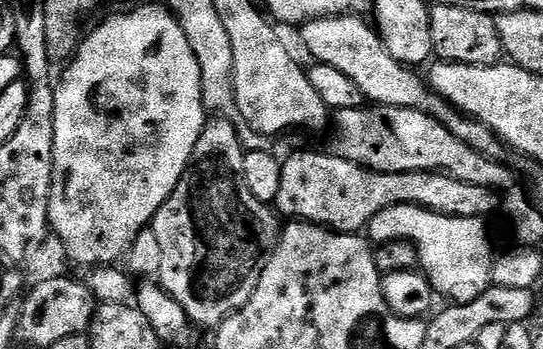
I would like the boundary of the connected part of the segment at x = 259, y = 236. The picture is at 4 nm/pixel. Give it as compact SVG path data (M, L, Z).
M210 120L199 135L199 143L195 143L188 170L151 222L159 245L163 247L163 267L159 274L161 287L177 300L183 311L187 311L194 326L206 325L209 331L216 330L232 313L242 309L247 299L251 299L255 287L259 287L259 275L263 275L263 267L267 267L277 240L281 238L283 225L278 214L255 199L255 195L251 195L251 187L247 187L246 152L234 122Z

